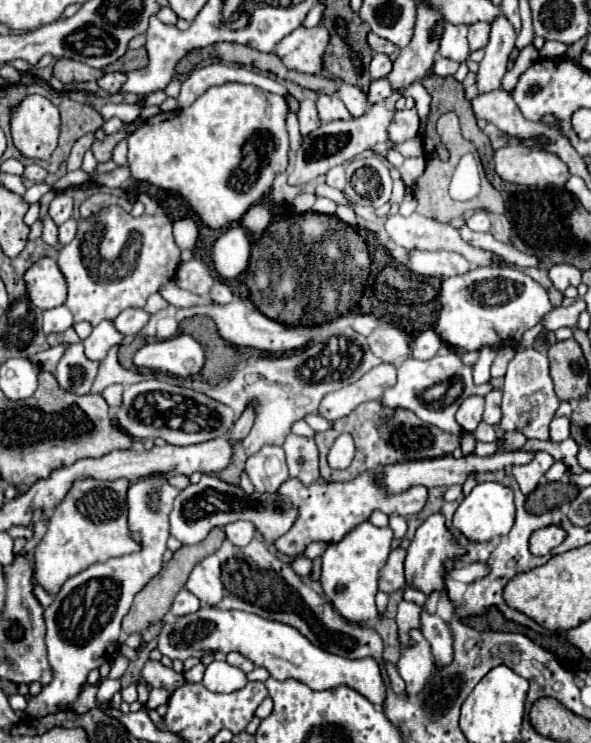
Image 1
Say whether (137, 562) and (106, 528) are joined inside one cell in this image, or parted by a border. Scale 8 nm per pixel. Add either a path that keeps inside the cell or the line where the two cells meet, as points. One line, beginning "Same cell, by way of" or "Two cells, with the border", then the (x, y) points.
Two cells, with the border (88, 567), (95, 563), (108, 561), (113, 557), (124, 557), (125, 555), (141, 551), (142, 543), (132, 534), (128, 524), (128, 495)

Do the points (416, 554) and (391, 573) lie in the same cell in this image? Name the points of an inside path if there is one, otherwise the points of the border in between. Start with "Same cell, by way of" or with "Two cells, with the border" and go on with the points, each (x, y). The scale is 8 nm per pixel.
Two cells, with the border (406, 586), (404, 562), (406, 561), (407, 550)

